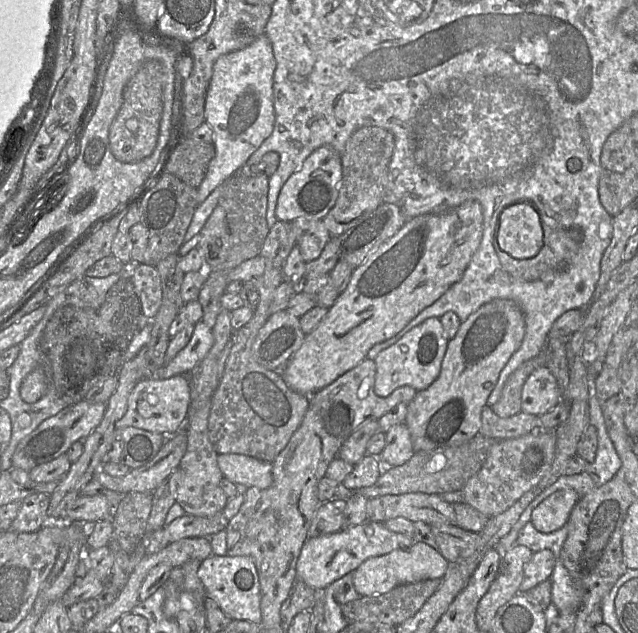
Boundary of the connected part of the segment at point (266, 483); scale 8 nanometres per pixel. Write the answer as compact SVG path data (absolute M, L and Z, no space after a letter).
M218 454L217 462L223 477L233 484L239 483L247 488L259 489L267 489L272 485L270 462L241 454Z

